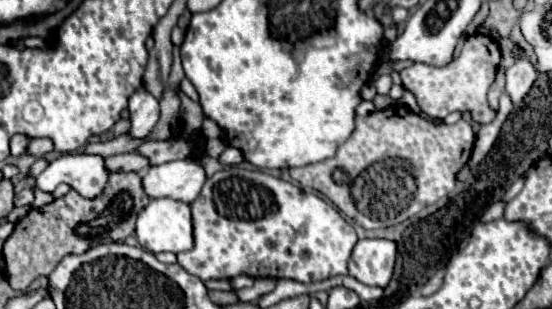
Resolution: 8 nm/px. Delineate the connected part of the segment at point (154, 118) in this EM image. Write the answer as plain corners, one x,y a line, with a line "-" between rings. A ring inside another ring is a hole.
140,87
130,97
128,111
130,111
130,123
132,123
128,135
132,139
148,137
150,131
154,129
154,125
158,123
158,117
160,117
158,99
152,93
148,93
144,87

